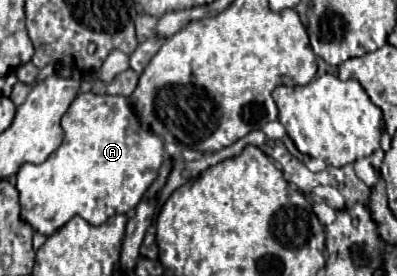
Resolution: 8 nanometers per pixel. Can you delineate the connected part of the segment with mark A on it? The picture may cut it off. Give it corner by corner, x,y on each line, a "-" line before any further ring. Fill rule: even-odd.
80,94
62,118
64,140
56,152
48,156
42,164
24,164
16,174
16,190
20,192
20,218
32,226
34,232
52,236
70,218
82,216
92,226
104,224
114,214
126,214
136,208
144,198
146,188
154,182
158,168
164,158
164,142
152,130
140,124
128,98
124,96
100,96
100,94

